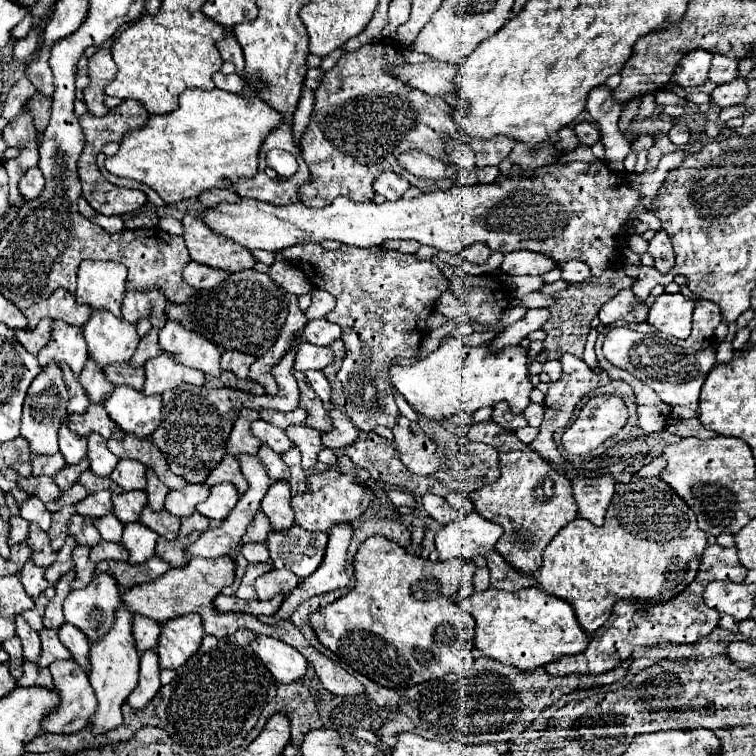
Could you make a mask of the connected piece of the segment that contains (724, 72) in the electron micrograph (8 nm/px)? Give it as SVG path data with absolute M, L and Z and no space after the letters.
M714 56L712 58L712 68L710 68L710 74L708 78L716 84L724 84L724 82L730 82L738 76L738 64L740 60L738 58L724 58L724 56Z

